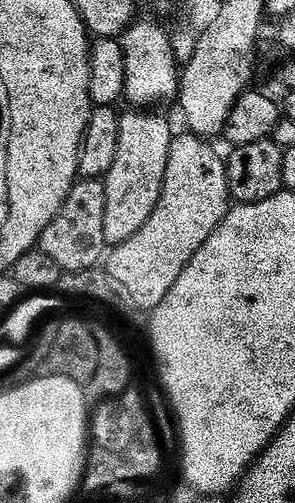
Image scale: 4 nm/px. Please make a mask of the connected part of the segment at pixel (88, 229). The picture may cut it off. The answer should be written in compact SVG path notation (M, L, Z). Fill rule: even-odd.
M81 179L74 183L67 201L63 201L51 225L43 229L39 250L47 253L47 257L51 257L51 261L55 261L62 272L94 270L107 251L103 237L103 213L107 213L104 182L101 179Z

